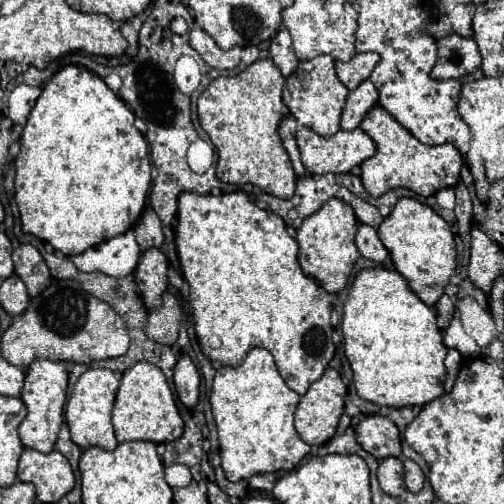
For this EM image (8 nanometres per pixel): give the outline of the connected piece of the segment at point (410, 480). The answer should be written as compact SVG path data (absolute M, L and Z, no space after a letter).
M403 460L403 464L405 464L405 486L411 490L411 492L419 492L421 488L423 488L423 484L425 484L425 474L421 472L421 468L417 466L417 462L413 462L413 460Z

